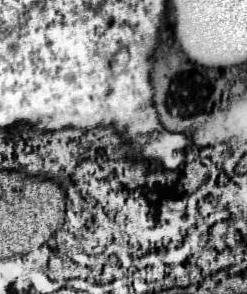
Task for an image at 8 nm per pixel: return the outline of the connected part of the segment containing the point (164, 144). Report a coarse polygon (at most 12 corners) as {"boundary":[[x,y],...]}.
{"boundary":[[164,132],[158,150],[142,150],[166,170],[186,158],[190,140],[180,132]]}

